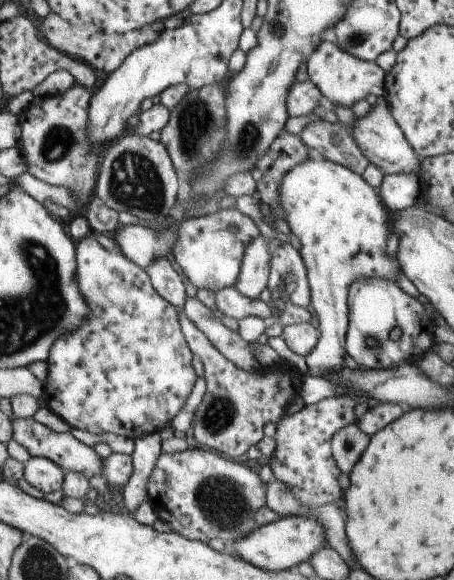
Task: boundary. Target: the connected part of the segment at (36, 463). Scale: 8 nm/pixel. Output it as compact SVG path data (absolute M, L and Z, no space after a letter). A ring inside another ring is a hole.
M32 457L23 463L26 483L42 493L52 493L62 487L64 471L55 463L41 457Z

